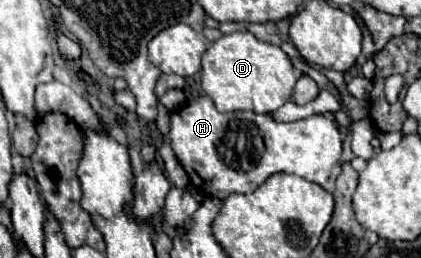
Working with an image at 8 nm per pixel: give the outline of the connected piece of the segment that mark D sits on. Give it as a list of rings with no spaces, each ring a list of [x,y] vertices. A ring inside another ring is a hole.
[[[250,31],[222,35],[202,55],[202,89],[218,111],[274,113],[290,99],[294,83],[290,57],[280,47],[256,39]]]

